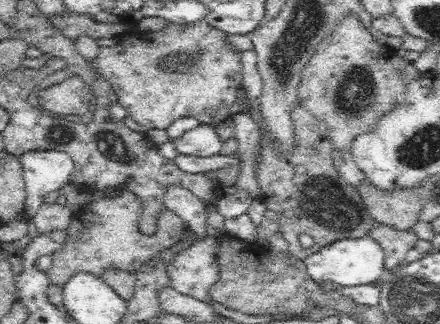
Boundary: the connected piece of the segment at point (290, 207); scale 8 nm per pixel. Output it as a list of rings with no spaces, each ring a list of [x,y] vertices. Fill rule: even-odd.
[[[254,99],[249,115],[261,135],[256,146],[260,162],[259,169],[256,170],[261,190],[259,199],[267,208],[280,215],[280,228],[289,243],[289,254],[304,261],[310,253],[317,252],[322,246],[337,239],[368,235],[376,221],[368,213],[360,193],[352,184],[344,181],[330,164],[330,150],[334,146],[331,145],[328,126],[316,115],[310,114],[299,102],[291,107],[289,114],[293,123],[293,138],[290,139],[288,148],[281,148],[282,144],[270,133],[260,100]],[[301,233],[314,239],[314,245],[308,250],[299,242]]]

